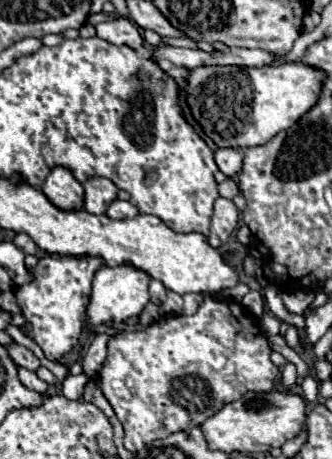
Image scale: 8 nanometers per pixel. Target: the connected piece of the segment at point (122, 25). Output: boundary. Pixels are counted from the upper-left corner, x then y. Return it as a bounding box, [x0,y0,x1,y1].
[95,18,143,50]

